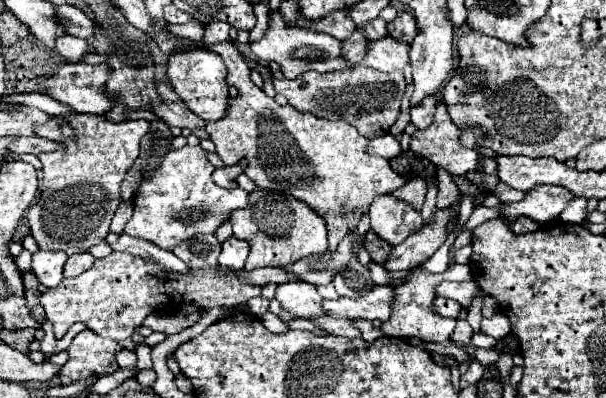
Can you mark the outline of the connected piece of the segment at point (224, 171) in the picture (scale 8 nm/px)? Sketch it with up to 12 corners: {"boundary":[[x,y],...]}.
{"boundary":[[244,164],[214,170],[214,184],[236,188],[236,176],[244,172]]}

